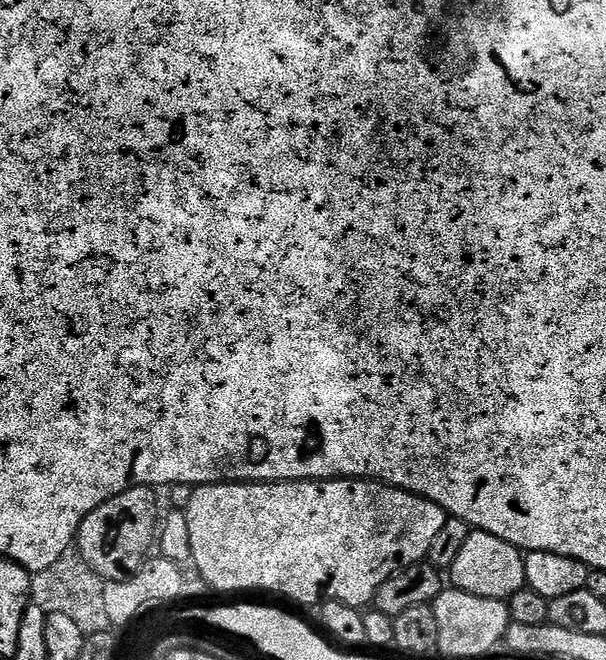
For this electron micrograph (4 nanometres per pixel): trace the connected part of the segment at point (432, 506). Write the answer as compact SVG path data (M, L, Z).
M333 478L330 480L298 480L295 482L225 482L222 484L210 484L200 486L188 500L186 515L190 530L190 550L192 551L191 563L200 571L200 576L207 587L217 588L247 588L252 593L256 588L272 588L277 592L288 593L297 600L316 600L320 592L329 591L330 596L347 600L350 607L363 609L375 601L382 582L386 582L394 572L401 568L423 561L428 555L434 538L442 526L446 526L449 520L447 512L441 510L434 502L423 500L421 496L413 496L411 492L403 492L400 488L394 488L367 478Z

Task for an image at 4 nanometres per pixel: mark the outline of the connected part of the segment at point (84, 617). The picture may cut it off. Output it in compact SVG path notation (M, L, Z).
M67 554L58 558L45 572L37 572L32 577L31 599L44 608L47 613L66 614L77 626L82 626L84 633L102 632L109 627L106 614L105 595L106 580L94 571L83 556Z

